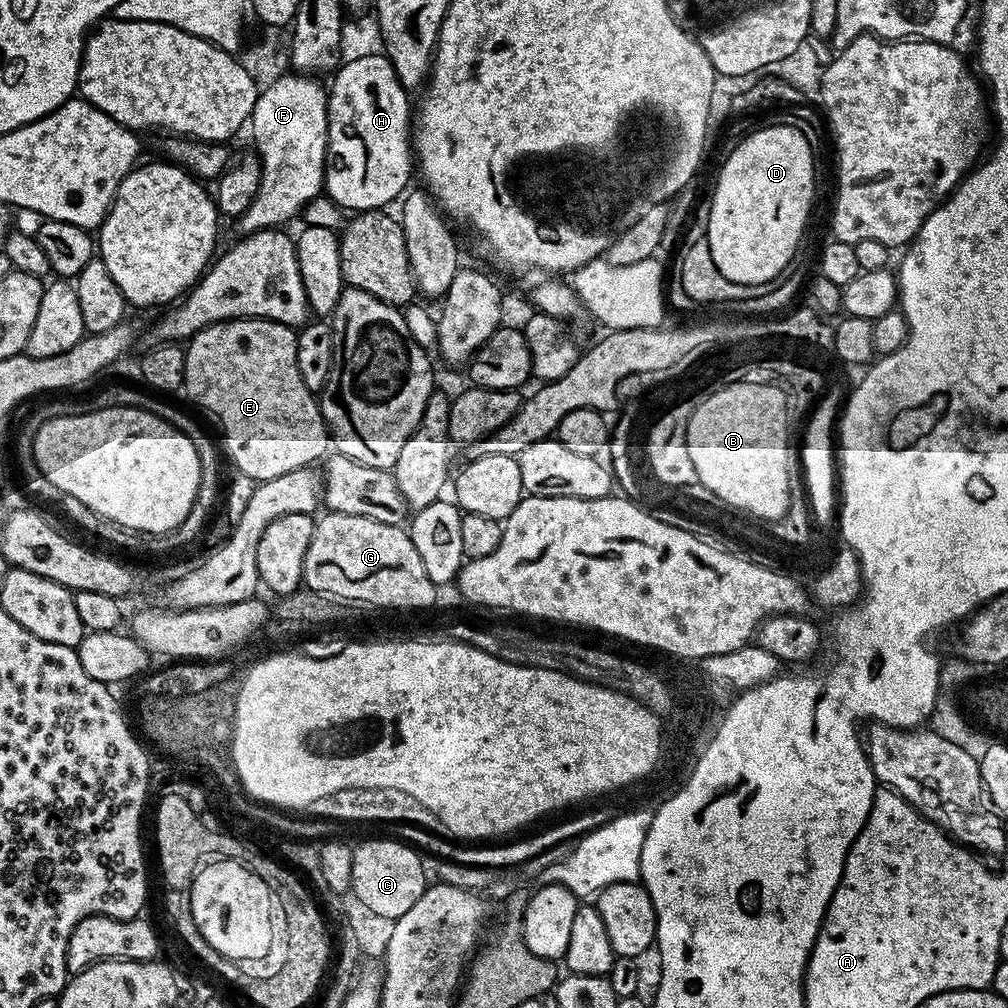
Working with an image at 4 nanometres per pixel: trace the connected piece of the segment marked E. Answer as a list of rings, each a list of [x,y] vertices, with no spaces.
[[[223,320],[220,324],[212,324],[203,328],[197,336],[192,337],[186,344],[186,374],[184,375],[183,391],[196,404],[201,404],[208,412],[213,412],[220,419],[224,427],[224,448],[232,459],[235,471],[241,476],[248,476],[257,482],[279,478],[282,474],[290,474],[290,470],[307,468],[315,465],[315,460],[323,461],[330,452],[330,433],[328,425],[324,423],[324,416],[320,413],[320,401],[314,393],[308,389],[306,382],[302,382],[302,374],[298,374],[298,346],[296,345],[296,332],[287,324],[279,324],[273,320]]]

